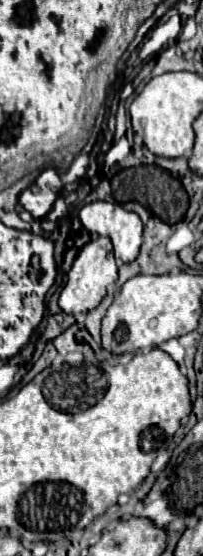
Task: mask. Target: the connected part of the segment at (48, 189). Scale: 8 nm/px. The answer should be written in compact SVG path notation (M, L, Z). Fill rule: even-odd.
M45 169L27 189L19 193L19 205L35 219L43 219L61 193L61 177L55 169Z

